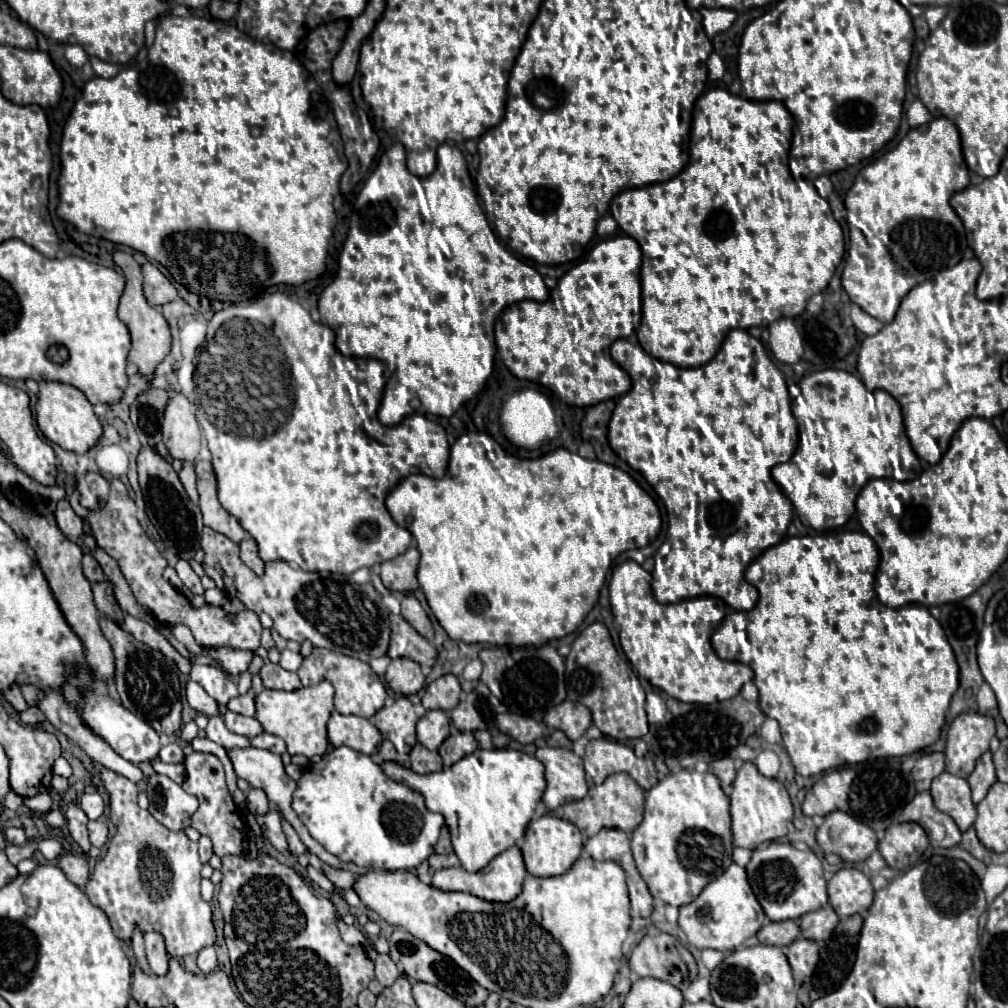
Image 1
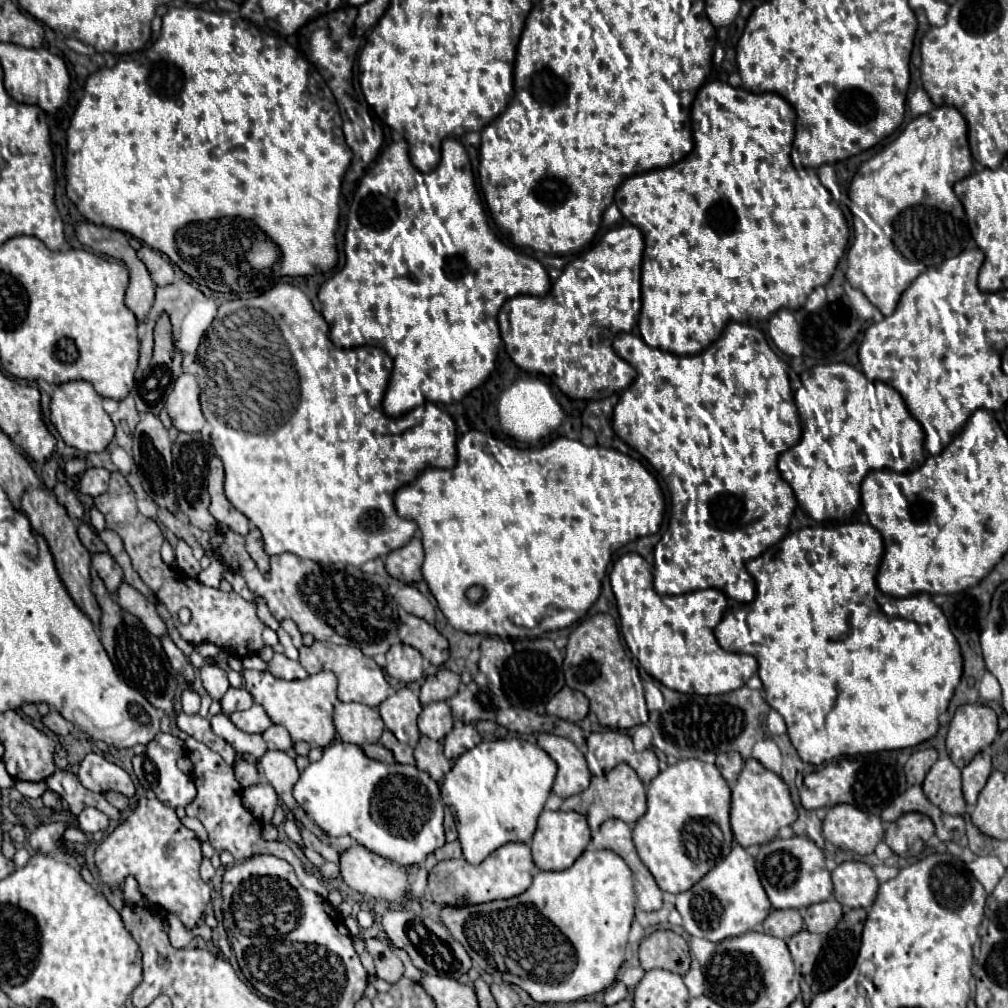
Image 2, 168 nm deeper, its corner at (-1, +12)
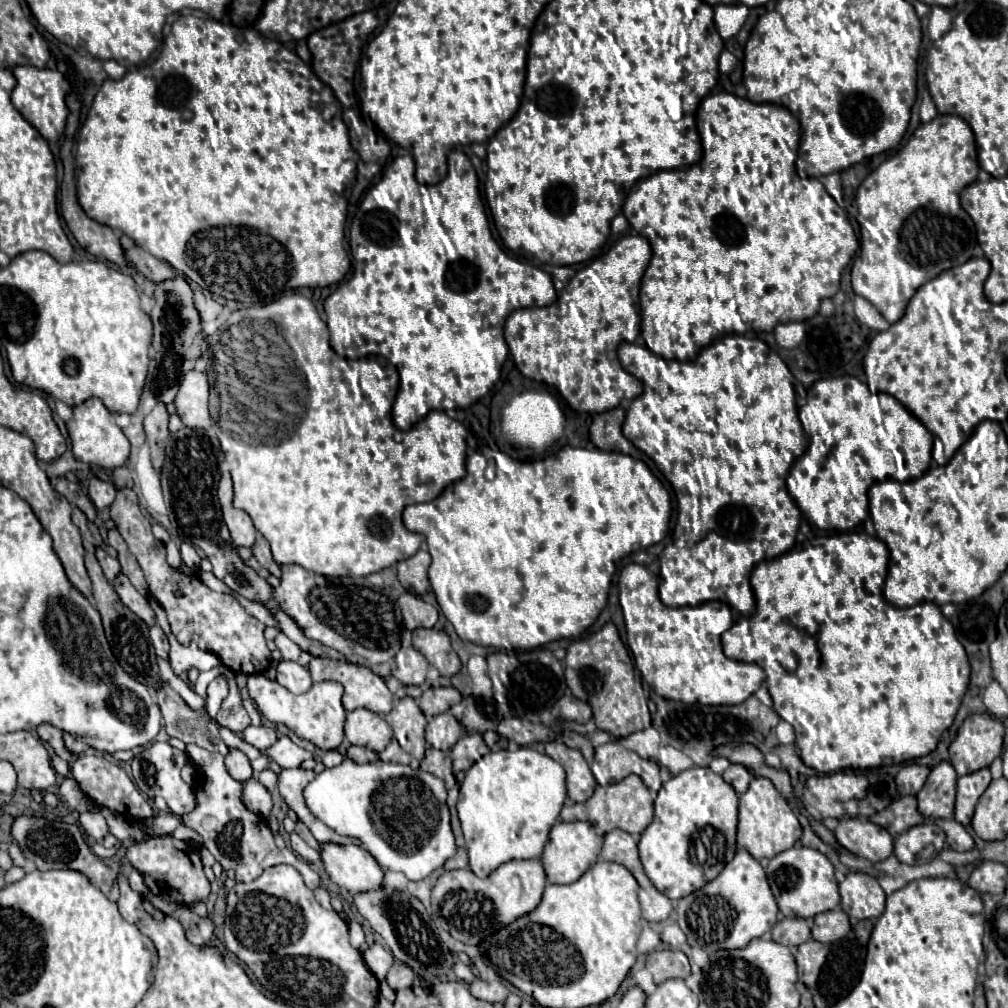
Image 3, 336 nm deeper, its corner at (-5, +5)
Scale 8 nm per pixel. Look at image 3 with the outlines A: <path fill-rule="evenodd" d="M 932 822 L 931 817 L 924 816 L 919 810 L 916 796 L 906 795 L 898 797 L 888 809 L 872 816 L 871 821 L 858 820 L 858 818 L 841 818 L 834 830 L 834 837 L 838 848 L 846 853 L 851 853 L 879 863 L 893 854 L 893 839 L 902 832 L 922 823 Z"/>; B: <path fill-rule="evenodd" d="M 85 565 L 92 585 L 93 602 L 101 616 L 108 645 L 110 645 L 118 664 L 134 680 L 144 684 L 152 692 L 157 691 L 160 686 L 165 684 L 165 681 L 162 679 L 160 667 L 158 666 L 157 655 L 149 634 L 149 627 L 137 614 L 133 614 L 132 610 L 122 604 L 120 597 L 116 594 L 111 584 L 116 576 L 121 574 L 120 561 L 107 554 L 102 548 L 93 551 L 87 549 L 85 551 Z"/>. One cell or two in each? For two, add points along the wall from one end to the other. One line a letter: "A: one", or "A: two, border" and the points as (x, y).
A: two, border (871, 821), (880, 825), (893, 838)
B: two, border (93, 550), (103, 575), (110, 582)

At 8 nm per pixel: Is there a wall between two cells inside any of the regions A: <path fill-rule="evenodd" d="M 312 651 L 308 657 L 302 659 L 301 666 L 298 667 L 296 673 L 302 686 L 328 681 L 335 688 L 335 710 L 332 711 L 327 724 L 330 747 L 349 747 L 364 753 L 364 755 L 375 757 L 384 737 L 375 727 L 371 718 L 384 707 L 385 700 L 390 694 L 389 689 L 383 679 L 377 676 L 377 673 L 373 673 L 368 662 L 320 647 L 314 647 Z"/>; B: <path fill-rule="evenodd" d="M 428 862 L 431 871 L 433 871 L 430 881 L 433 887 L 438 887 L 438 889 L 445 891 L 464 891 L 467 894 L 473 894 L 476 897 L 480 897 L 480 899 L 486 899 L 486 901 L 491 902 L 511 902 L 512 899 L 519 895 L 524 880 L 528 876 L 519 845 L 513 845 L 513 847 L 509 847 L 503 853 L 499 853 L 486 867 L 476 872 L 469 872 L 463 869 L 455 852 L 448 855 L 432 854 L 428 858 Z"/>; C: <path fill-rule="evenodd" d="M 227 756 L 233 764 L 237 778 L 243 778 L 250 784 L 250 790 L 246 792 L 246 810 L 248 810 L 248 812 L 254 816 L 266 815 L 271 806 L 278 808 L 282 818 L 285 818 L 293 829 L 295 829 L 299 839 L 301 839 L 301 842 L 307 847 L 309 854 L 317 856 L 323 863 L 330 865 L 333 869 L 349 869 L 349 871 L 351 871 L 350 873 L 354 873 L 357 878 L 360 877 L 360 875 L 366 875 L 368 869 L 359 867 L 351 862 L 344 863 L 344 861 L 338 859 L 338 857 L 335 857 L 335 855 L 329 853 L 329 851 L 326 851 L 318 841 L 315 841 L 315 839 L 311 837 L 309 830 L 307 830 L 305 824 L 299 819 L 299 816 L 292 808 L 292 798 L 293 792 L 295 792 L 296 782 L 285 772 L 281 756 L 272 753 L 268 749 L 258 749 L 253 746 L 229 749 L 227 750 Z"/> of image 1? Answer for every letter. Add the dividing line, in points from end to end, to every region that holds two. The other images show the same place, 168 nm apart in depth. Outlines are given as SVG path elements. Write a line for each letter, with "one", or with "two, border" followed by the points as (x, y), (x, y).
A: two, border (335, 710), (342, 714), (357, 714), (370, 719)
B: two, border (460, 866), (446, 867), (433, 871)
C: two, border (250, 788), (260, 788), (271, 805)

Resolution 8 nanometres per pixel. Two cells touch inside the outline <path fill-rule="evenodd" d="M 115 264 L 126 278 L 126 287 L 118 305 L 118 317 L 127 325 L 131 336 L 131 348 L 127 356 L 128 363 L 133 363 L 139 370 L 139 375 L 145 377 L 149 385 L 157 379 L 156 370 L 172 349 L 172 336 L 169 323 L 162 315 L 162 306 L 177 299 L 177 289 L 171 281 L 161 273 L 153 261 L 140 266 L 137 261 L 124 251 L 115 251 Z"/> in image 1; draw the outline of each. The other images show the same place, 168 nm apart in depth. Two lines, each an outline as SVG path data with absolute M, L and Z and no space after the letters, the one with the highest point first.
M115 251L113 255L115 264L118 265L119 271L124 274L126 278L126 287L121 295L118 305L118 317L122 323L127 325L131 336L131 348L127 356L128 363L133 363L139 370L139 375L145 377L149 385L155 383L157 379L156 370L163 359L169 355L172 349L172 336L169 331L169 323L162 315L160 308L155 308L147 303L143 294L143 277L141 266L132 255L124 251Z
M153 261L146 262L141 266L143 277L143 294L147 303L155 308L177 299L177 289L171 281L161 273Z

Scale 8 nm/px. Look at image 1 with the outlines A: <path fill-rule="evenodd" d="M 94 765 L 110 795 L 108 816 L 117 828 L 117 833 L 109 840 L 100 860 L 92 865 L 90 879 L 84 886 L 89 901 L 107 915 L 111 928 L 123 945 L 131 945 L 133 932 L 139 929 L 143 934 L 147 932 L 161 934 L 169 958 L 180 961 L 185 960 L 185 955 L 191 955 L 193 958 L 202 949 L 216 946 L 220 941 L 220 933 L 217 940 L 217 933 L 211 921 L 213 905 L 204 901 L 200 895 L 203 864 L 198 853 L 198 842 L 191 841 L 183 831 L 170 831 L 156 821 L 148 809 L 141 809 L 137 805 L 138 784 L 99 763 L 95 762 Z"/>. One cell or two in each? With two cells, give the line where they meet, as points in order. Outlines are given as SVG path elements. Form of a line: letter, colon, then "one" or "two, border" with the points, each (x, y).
A: one

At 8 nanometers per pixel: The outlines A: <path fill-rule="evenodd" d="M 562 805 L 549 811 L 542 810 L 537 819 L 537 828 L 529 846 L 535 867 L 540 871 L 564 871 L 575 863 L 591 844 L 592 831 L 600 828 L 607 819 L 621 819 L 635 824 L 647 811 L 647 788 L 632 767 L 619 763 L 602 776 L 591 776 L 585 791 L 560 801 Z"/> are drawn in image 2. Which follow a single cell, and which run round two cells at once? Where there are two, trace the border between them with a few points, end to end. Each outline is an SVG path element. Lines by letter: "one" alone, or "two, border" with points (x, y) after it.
A: two, border (556, 808), (564, 811), (574, 810), (579, 812), (586, 819), (591, 831)

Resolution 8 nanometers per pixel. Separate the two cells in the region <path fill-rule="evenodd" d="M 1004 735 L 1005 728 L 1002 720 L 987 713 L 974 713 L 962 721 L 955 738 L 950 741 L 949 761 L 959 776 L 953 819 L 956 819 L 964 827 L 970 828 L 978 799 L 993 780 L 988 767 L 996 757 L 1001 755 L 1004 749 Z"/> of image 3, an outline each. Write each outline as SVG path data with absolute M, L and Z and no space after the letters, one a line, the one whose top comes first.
M987 713L968 716L949 747L949 761L958 776L989 767L1003 749L1003 721Z
M981 768L957 780L957 794L953 819L970 828L978 799L988 789L992 779L990 768Z

